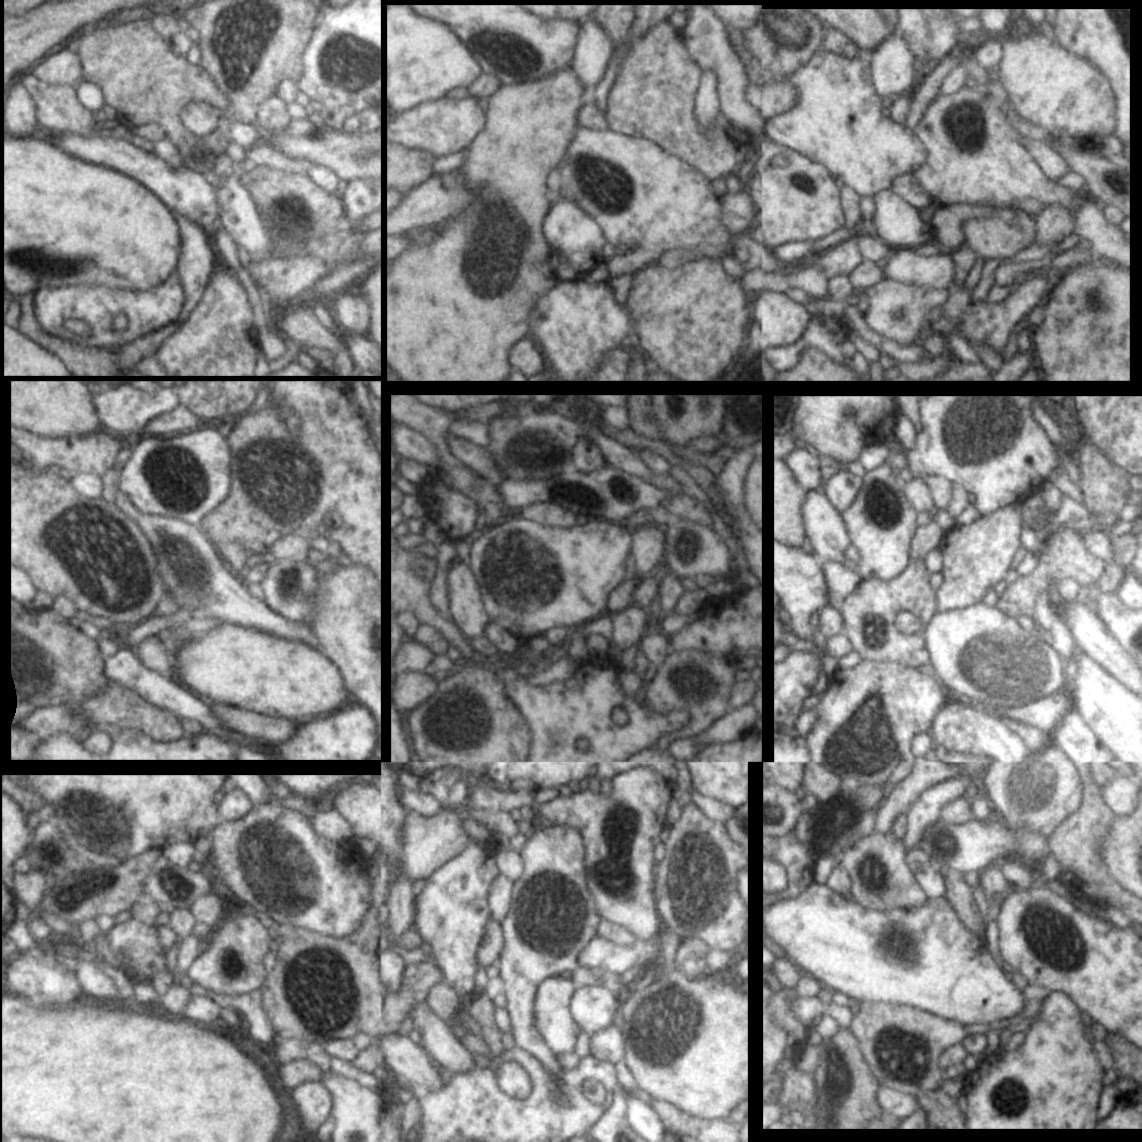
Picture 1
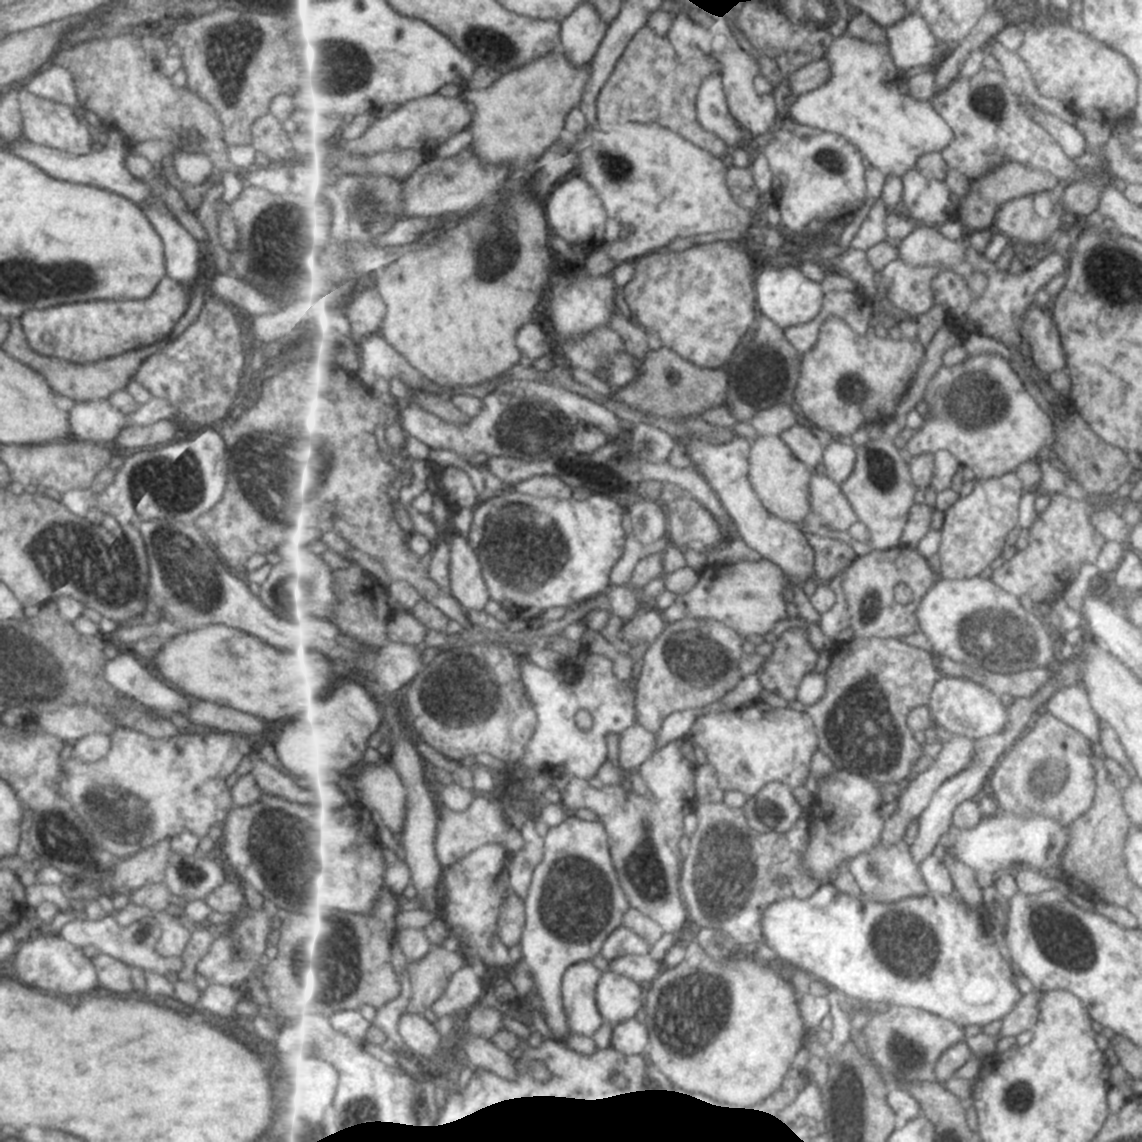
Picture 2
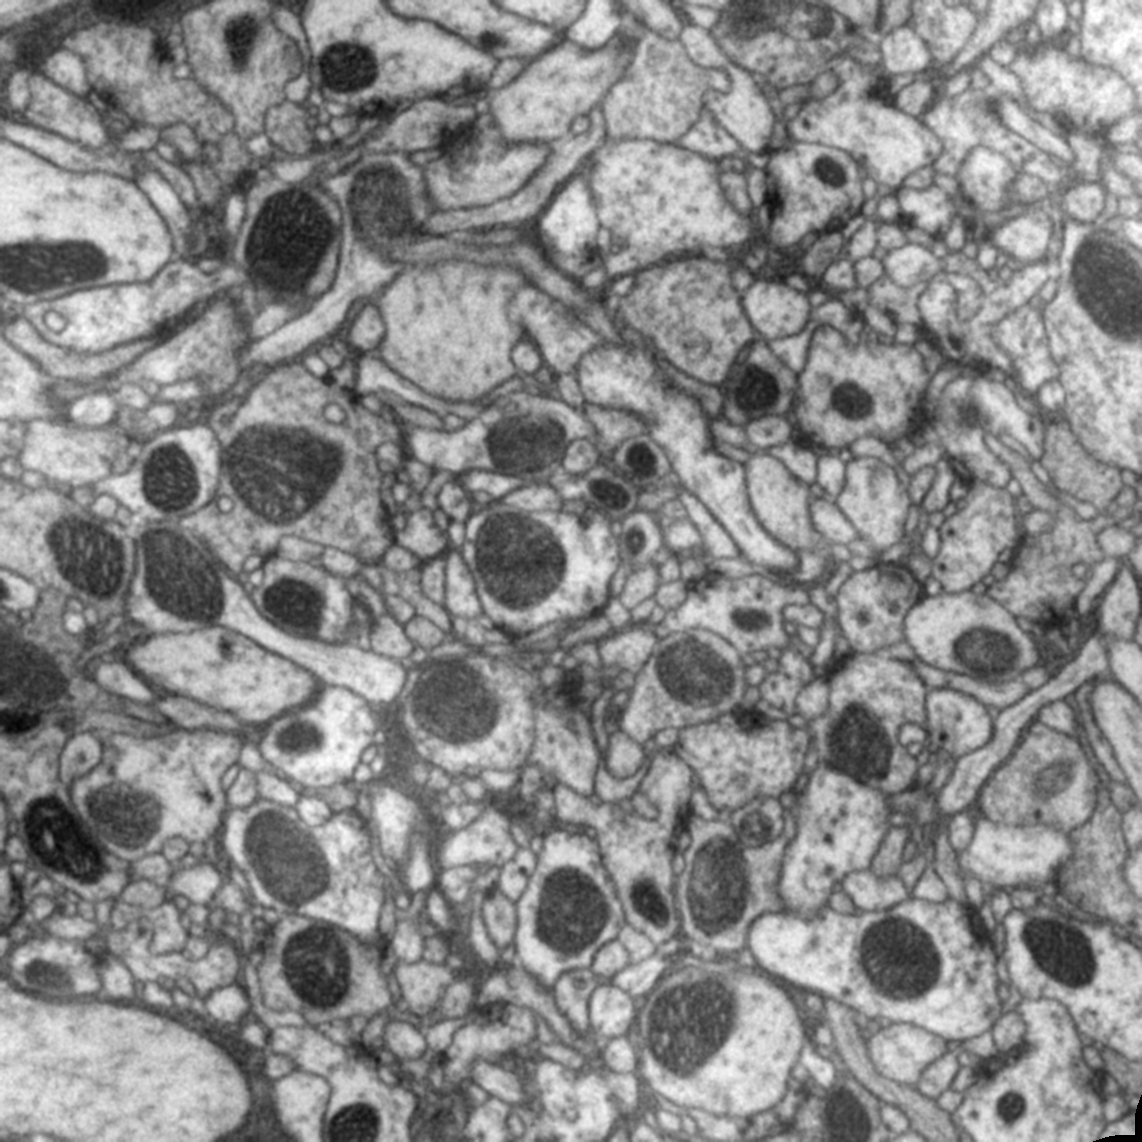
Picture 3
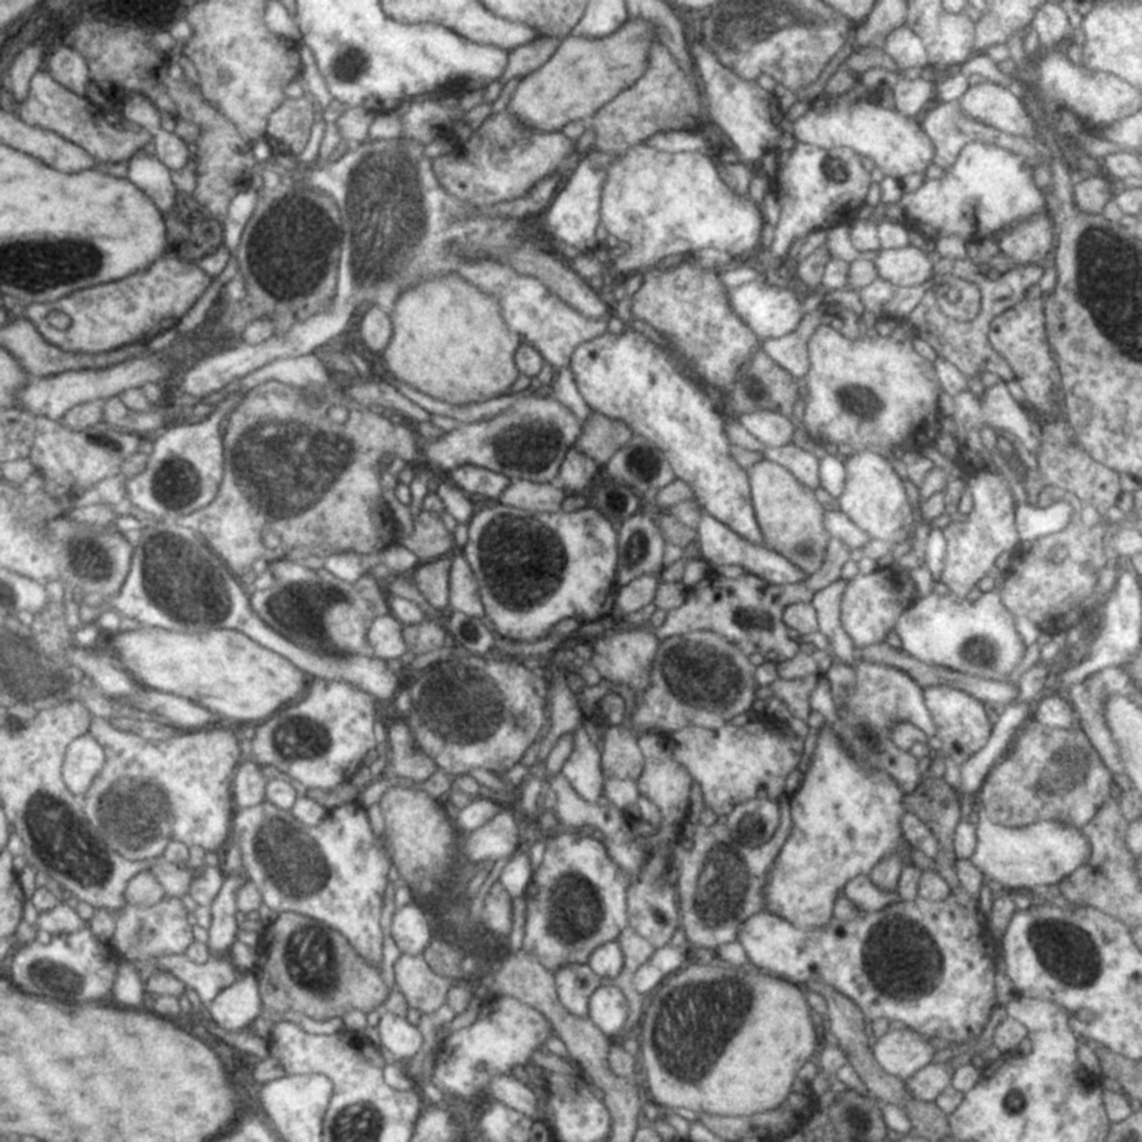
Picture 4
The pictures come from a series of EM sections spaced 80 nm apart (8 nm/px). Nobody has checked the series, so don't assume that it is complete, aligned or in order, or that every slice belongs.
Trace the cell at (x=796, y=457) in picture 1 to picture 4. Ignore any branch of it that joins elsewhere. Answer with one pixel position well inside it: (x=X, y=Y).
(x=804, y=466)

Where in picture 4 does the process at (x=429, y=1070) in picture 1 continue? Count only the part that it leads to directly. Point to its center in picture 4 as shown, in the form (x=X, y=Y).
(x=404, y=1040)

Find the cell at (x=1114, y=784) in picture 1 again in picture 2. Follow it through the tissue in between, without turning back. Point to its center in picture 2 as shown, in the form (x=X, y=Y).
(x=1138, y=802)

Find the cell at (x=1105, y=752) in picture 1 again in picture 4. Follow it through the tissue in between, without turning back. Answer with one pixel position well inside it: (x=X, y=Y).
(x=1053, y=711)

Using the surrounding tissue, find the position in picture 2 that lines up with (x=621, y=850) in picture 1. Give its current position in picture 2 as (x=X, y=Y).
(x=643, y=838)

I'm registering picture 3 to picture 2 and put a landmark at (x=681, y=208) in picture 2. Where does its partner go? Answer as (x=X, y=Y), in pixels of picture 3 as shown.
(x=673, y=221)

